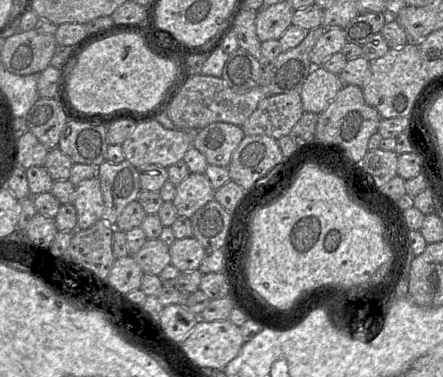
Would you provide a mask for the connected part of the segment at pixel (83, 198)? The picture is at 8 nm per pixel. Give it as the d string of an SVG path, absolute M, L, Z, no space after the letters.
M97 175L75 187L73 205L77 211L77 229L87 229L103 219L104 199Z

